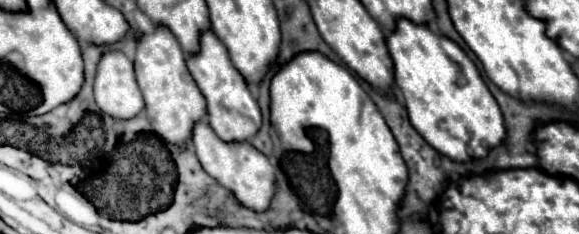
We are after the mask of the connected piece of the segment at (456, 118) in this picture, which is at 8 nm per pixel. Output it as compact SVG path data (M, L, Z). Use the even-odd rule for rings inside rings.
M399 19L397 29L387 37L395 63L395 85L405 97L411 125L441 155L465 163L485 159L505 139L503 113L487 89L477 65L451 39L435 35L427 25Z

